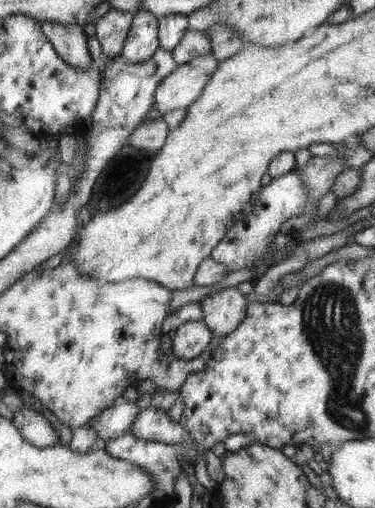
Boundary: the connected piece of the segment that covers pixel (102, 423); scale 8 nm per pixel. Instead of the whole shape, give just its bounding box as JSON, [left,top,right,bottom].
[86,397,139,442]

